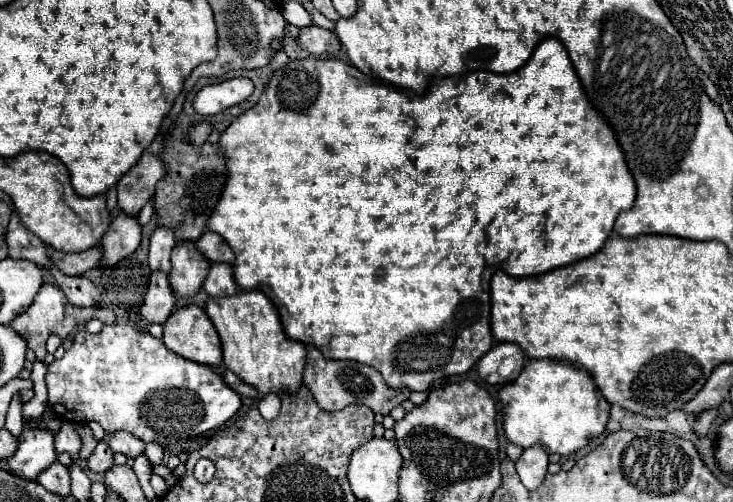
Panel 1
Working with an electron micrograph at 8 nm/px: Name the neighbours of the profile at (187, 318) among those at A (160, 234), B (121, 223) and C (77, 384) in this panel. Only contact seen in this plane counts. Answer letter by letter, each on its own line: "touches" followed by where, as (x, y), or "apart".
A: apart
B: apart
C: touches (186, 358)

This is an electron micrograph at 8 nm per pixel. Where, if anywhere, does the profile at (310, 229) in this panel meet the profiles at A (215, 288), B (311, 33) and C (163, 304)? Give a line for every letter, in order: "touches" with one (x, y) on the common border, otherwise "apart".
A: touches (234, 278)
B: touches (322, 55)
C: apart

